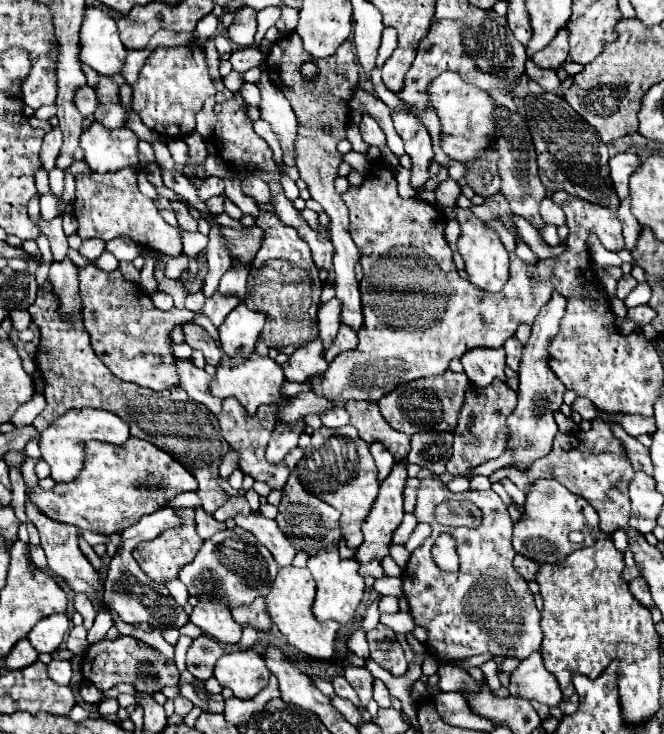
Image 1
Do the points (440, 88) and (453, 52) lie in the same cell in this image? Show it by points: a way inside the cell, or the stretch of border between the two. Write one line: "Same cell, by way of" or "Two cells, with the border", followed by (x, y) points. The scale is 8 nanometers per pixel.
Two cells, with the border (433, 109), (429, 99), (428, 86), (440, 74), (447, 71), (456, 72), (456, 74), (459, 74), (471, 84)

